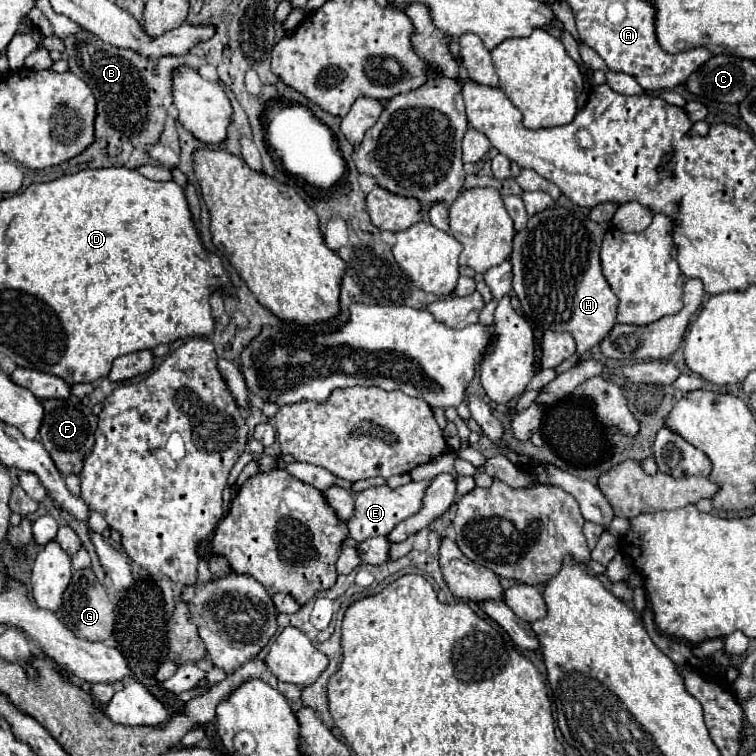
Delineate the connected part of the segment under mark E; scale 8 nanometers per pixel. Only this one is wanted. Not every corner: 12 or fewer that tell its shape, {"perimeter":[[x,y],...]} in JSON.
{"perimeter":[[429,480],[357,492],[357,542],[387,536],[421,510]]}

